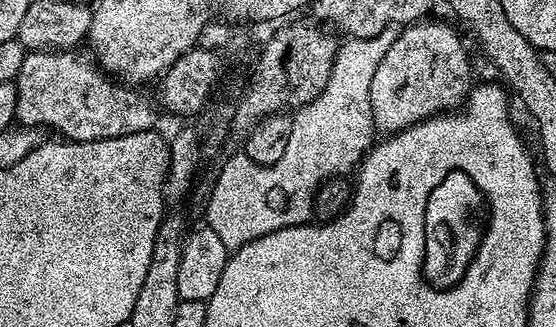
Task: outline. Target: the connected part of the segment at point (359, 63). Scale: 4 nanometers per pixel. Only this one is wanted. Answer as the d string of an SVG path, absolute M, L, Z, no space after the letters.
M394 28L387 29L381 35L366 39L347 39L338 46L335 62L324 90L308 105L294 110L289 121L289 143L285 147L285 155L272 165L258 165L240 151L228 156L223 162L223 170L215 177L215 186L209 189L211 198L205 214L206 228L217 231L221 243L225 243L228 251L245 247L245 243L253 243L253 239L261 239L273 231L281 231L285 227L306 225L312 220L315 211L315 192L330 177L346 178L358 170L360 161L373 144L377 130L373 111L369 103L369 87L373 87L373 74L377 72L377 63L385 59L385 51L397 36Z

